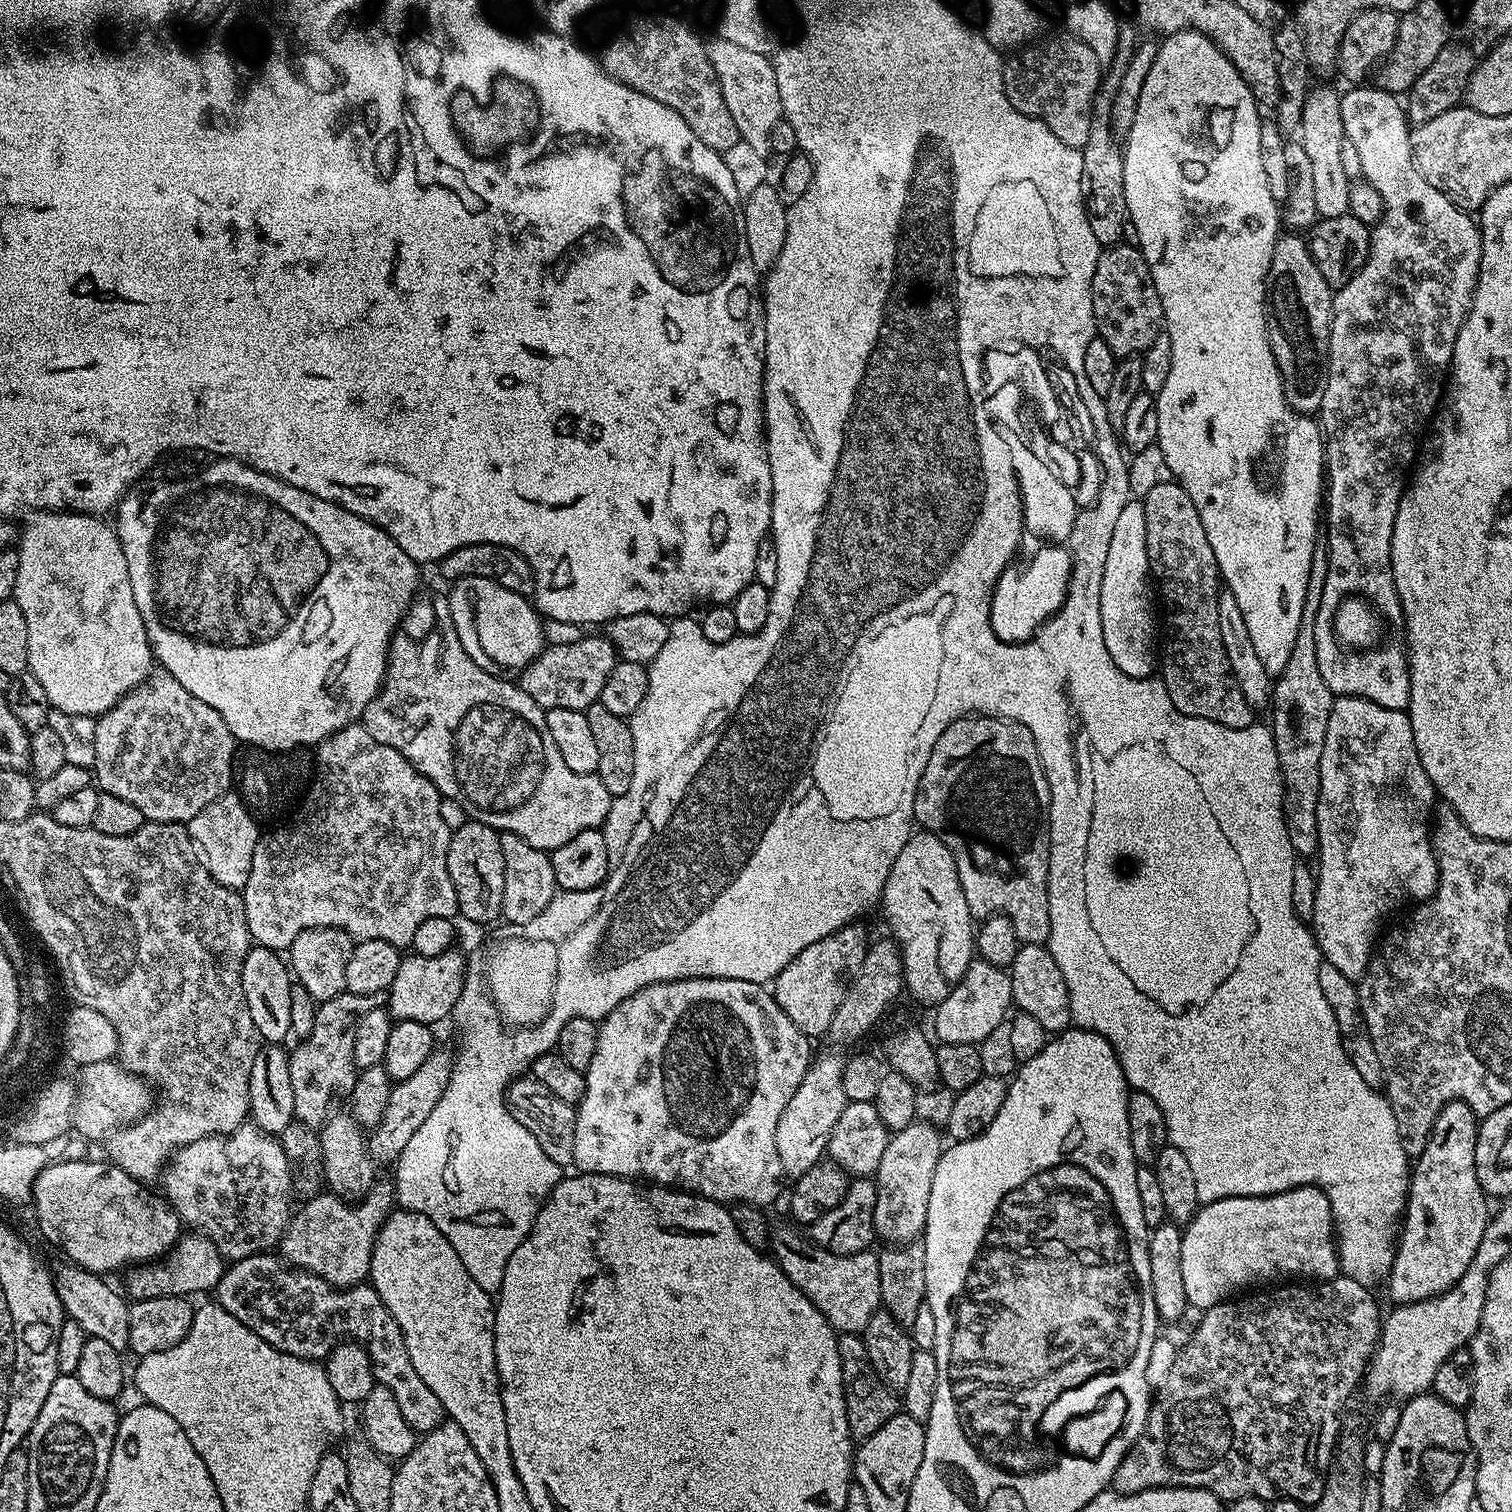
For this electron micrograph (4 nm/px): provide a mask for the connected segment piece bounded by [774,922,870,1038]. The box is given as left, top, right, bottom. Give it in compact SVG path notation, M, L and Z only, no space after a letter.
M860 922L847 924L834 934L806 946L802 954L794 957L776 975L774 995L778 1006L784 1011L786 1018L790 1018L790 1022L794 1022L794 1026L798 1026L798 1030L802 1030L809 1038L823 1037L827 1033L830 1022L842 1003L846 978L858 974L859 967L866 958L870 937L868 938L868 932L862 925Z

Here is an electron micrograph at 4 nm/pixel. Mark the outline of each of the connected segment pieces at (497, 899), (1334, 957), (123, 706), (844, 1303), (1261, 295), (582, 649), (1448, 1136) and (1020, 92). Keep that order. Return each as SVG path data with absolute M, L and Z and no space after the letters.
M469 820L453 831L446 854L446 866L450 870L450 882L454 882L454 894L459 915L472 924L488 924L502 916L502 886L504 885L504 855L500 849L500 833L477 820Z
M1336 696L1332 701L1330 722L1326 726L1326 746L1322 746L1322 778L1318 798L1318 846L1320 847L1318 861L1320 860L1320 868L1315 869L1316 897L1310 927L1315 935L1316 945L1320 947L1323 963L1335 966L1341 974L1346 974L1346 978L1359 982L1364 977L1364 971L1368 969L1368 964L1372 961L1373 951L1381 935L1380 927L1383 926L1384 919L1395 908L1400 908L1403 904L1408 903L1408 905L1419 906L1435 896L1436 887L1440 881L1440 867L1436 861L1436 851L1432 849L1430 828L1426 821L1437 800L1436 790L1426 770L1422 770L1422 758L1418 758L1418 750L1414 746L1414 734L1407 711L1390 710L1386 706L1378 706L1374 702L1357 696Z
M156 670L144 683L131 688L111 710L96 720L94 735L94 784L103 794L114 794L122 802L130 802L142 810L145 821L157 824L184 824L194 818L210 802L233 787L232 761L238 741L230 734L230 726L222 722L222 714L202 698L194 698L169 672Z
M776 1228L771 1233L771 1255L790 1278L790 1282L794 1282L794 1286L798 1286L798 1290L802 1290L802 1294L806 1294L814 1306L818 1306L820 1313L837 1333L863 1333L872 1315L882 1308L878 1278L879 1255L872 1250L845 1256L834 1254L813 1244L803 1231L800 1232L792 1228Z
M1174 32L1163 37L1162 43L1157 50L1157 57L1154 58L1150 72L1142 85L1141 97L1138 98L1137 114L1134 115L1133 125L1130 126L1126 133L1128 146L1126 144L1126 151L1123 155L1125 170L1127 172L1125 196L1126 202L1128 203L1128 220L1130 221L1131 231L1132 228L1136 231L1136 237L1134 237L1135 243L1138 245L1140 253L1146 258L1146 266L1150 266L1150 274L1154 278L1154 290L1158 290L1158 294L1162 298L1164 328L1170 338L1170 354L1172 355L1170 358L1170 374L1166 378L1166 386L1162 386L1162 390L1155 393L1156 409L1158 410L1156 444L1160 447L1162 454L1166 458L1166 466L1170 466L1172 480L1183 486L1186 494L1190 494L1190 502L1194 502L1194 506L1198 506L1198 518L1202 518L1202 530L1206 530L1206 538L1210 542L1210 550L1214 550L1214 558L1218 562L1221 581L1226 585L1227 591L1234 594L1234 599L1237 600L1238 607L1242 609L1242 618L1246 622L1246 627L1248 627L1254 650L1258 653L1258 659L1262 662L1262 666L1266 666L1268 673L1275 678L1280 675L1282 670L1286 670L1286 662L1290 659L1290 653L1294 651L1294 638L1298 638L1298 626L1302 622L1302 606L1306 602L1306 586L1310 578L1310 562L1314 558L1314 550L1318 547L1316 535L1319 532L1321 535L1322 532L1322 497L1326 492L1326 461L1324 459L1323 431L1319 423L1311 415L1295 412L1286 402L1286 394L1282 390L1282 374L1278 370L1278 362L1274 362L1274 350L1270 350L1270 342L1268 341L1266 281L1268 271L1270 270L1270 258L1274 254L1274 246L1282 235L1282 208L1274 198L1274 194L1270 194L1270 182L1266 182L1266 173L1262 167L1261 123L1262 113L1260 107L1256 105L1256 99L1250 90L1250 86L1241 78L1240 72L1234 66L1234 62L1230 62L1226 58L1224 51L1209 36L1204 36L1201 32Z
M588 634L569 645L545 647L538 658L534 658L534 662L525 666L518 677L518 683L520 689L530 694L530 698L534 698L534 702L538 702L538 706L545 710L587 710L591 704L599 701L602 686L606 686L606 678L610 678L617 662L617 650L607 635Z
M1461 1100L1450 1102L1438 1114L1422 1154L1415 1157L1408 1182L1408 1201L1402 1217L1402 1231L1398 1236L1396 1257L1386 1277L1393 1305L1422 1302L1453 1288L1458 1278L1466 1274L1482 1242L1482 1234L1490 1219L1490 1208L1488 1212L1490 1200L1484 1195L1478 1182L1478 1170L1474 1166L1477 1127L1478 1117L1472 1113L1470 1106L1466 1106L1466 1102Z
M1071 34L1063 35L1052 36L1041 44L1033 43L1031 46L1021 47L1015 54L1009 55L1012 57L1003 61L1004 93L1019 112L1042 121L1050 130L1050 134L1054 134L1054 138L1066 142L1066 146L1081 149L1086 146L1090 135L1092 103L1100 88L1102 65L1098 62L1094 50L1086 46L1086 42Z

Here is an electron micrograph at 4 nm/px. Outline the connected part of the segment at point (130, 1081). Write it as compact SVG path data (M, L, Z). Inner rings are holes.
M106 1060L79 1069L78 1093L73 1112L73 1131L90 1140L105 1141L117 1129L128 1127L147 1116L155 1103L153 1087L143 1077L121 1067L119 1061Z

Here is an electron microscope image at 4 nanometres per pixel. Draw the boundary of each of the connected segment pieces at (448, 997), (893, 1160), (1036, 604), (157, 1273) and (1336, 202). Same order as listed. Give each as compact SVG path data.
M449 950L437 956L418 956L408 954L398 966L398 975L388 988L388 1015L393 1021L422 1022L436 1026L439 1020L447 1021L458 1002L458 994L462 994L466 956L457 950Z
M914 1122L901 1132L892 1132L886 1154L878 1162L875 1174L876 1206L874 1208L874 1226L876 1235L892 1246L899 1246L915 1241L923 1233L930 1186L934 1182L934 1170L940 1161L942 1143L941 1129L934 1124Z
M1046 544L1036 551L1022 569L1005 568L996 583L991 598L991 629L1000 641L1007 644L1023 644L1031 640L1040 625L1058 612L1068 596L1069 582L1074 571L1074 560L1058 544Z
M184 1234L177 1240L175 1248L168 1253L164 1262L149 1262L136 1266L127 1273L128 1292L132 1300L145 1300L159 1296L195 1297L195 1292L213 1291L220 1284L226 1264L223 1256L210 1240L199 1234Z
M1328 86L1311 87L1308 91L1306 102L1303 103L1302 122L1298 129L1298 139L1305 147L1306 154L1310 157L1310 166L1313 167L1313 195L1317 215L1324 219L1326 217L1342 217L1349 213L1349 188L1351 181L1343 173L1342 142L1346 138L1342 126L1342 114L1339 91Z

